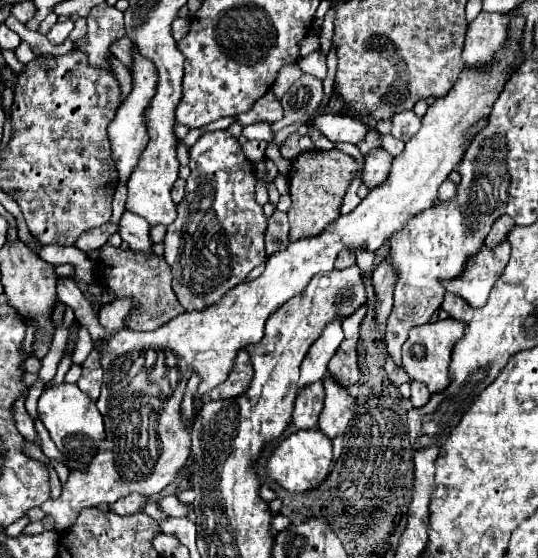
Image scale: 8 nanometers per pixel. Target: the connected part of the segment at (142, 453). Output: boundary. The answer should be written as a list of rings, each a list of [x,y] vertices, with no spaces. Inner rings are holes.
[[[514,17],[514,21],[510,21],[506,49],[502,49],[506,57],[498,57],[498,61],[494,61],[486,73],[482,73],[482,69],[464,69],[450,93],[446,93],[446,97],[438,97],[428,107],[426,115],[422,117],[420,131],[410,141],[406,141],[404,151],[394,157],[386,183],[382,183],[378,189],[372,189],[350,215],[340,215],[334,223],[330,223],[322,235],[294,241],[288,245],[288,249],[276,251],[268,259],[266,271],[258,279],[236,285],[210,309],[182,313],[150,333],[124,329],[116,335],[108,335],[98,323],[98,311],[84,299],[82,291],[76,287],[76,281],[58,279],[58,299],[74,309],[76,321],[88,329],[94,347],[104,355],[102,393],[96,403],[104,417],[106,439],[88,465],[88,471],[82,473],[74,469],[68,477],[68,483],[62,485],[62,495],[42,503],[42,511],[54,519],[56,529],[68,529],[76,521],[78,513],[86,507],[96,507],[100,503],[112,505],[130,493],[150,497],[168,487],[190,457],[192,427],[184,425],[180,407],[190,375],[196,373],[200,377],[200,385],[194,395],[194,409],[198,413],[202,409],[202,397],[228,379],[236,353],[246,345],[258,343],[262,339],[264,325],[274,309],[278,309],[278,305],[300,295],[316,273],[330,273],[334,269],[336,255],[344,247],[358,251],[362,245],[366,245],[368,251],[376,251],[390,239],[394,231],[402,229],[410,217],[434,205],[438,187],[456,169],[464,151],[468,149],[466,133],[480,119],[490,115],[494,101],[502,93],[504,83],[508,81],[506,73],[514,69],[520,53],[522,29],[522,17]],[[152,351],[154,365],[148,365]],[[152,367],[162,367],[164,377],[146,379],[154,371]]]

